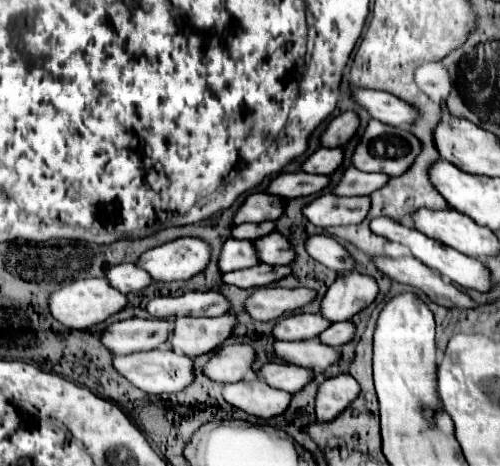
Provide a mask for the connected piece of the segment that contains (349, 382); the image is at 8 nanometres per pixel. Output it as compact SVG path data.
M337 375L319 385L319 397L315 401L317 421L333 421L343 409L347 409L361 393L359 383L351 375Z

